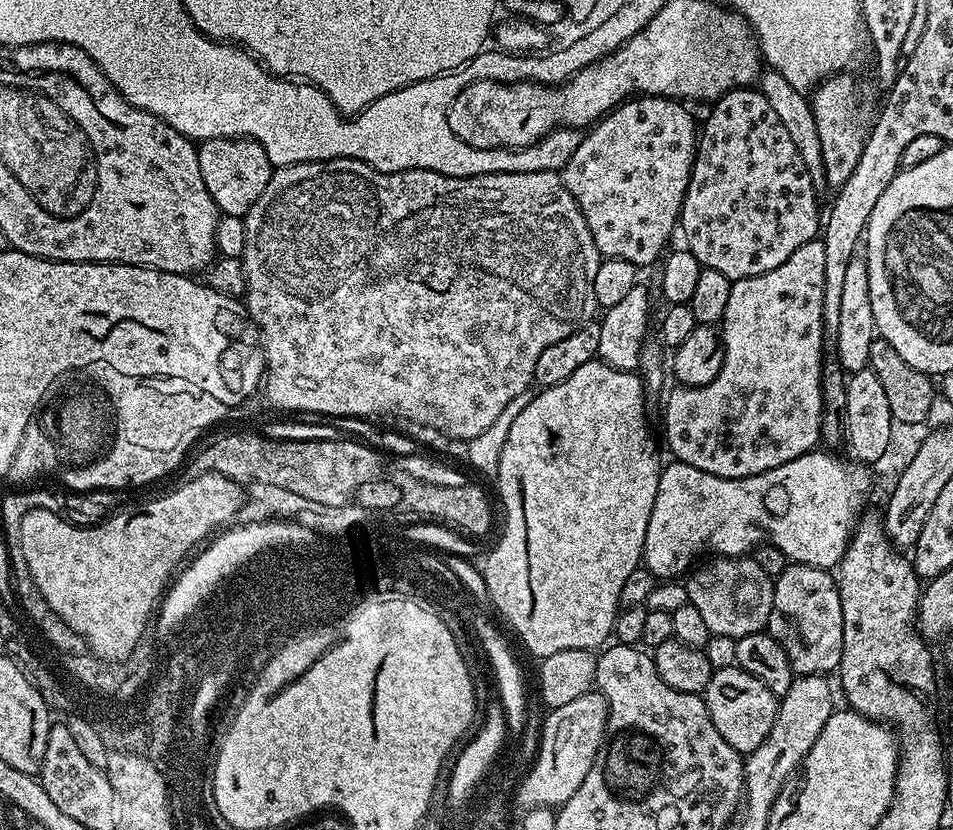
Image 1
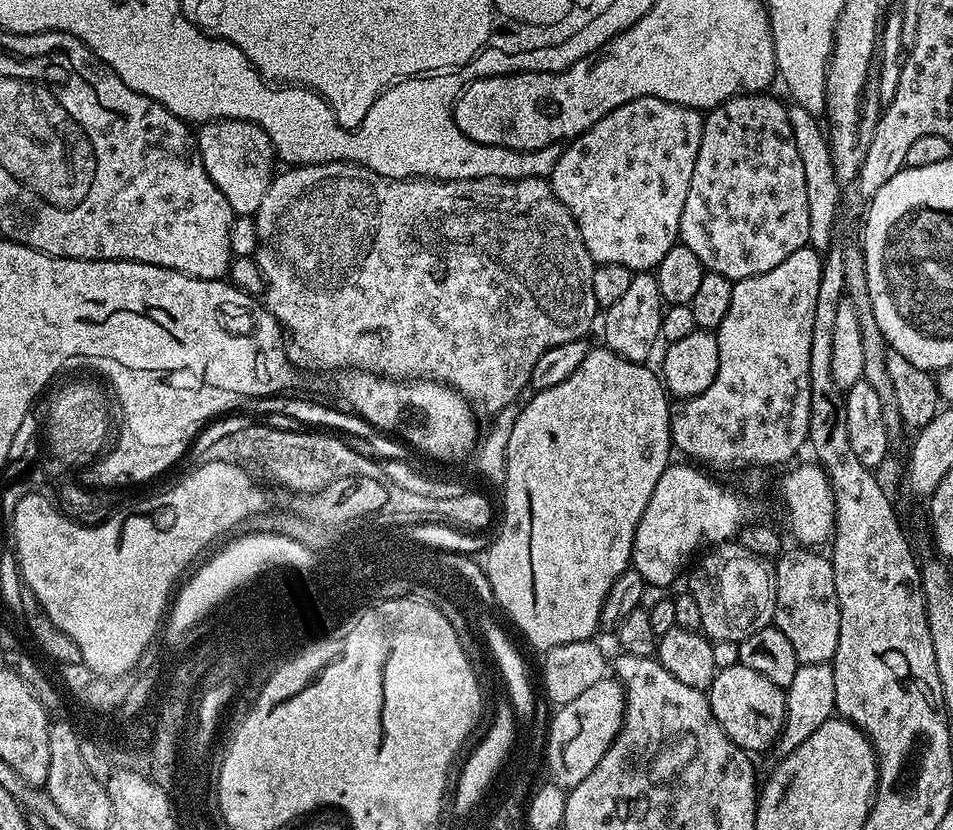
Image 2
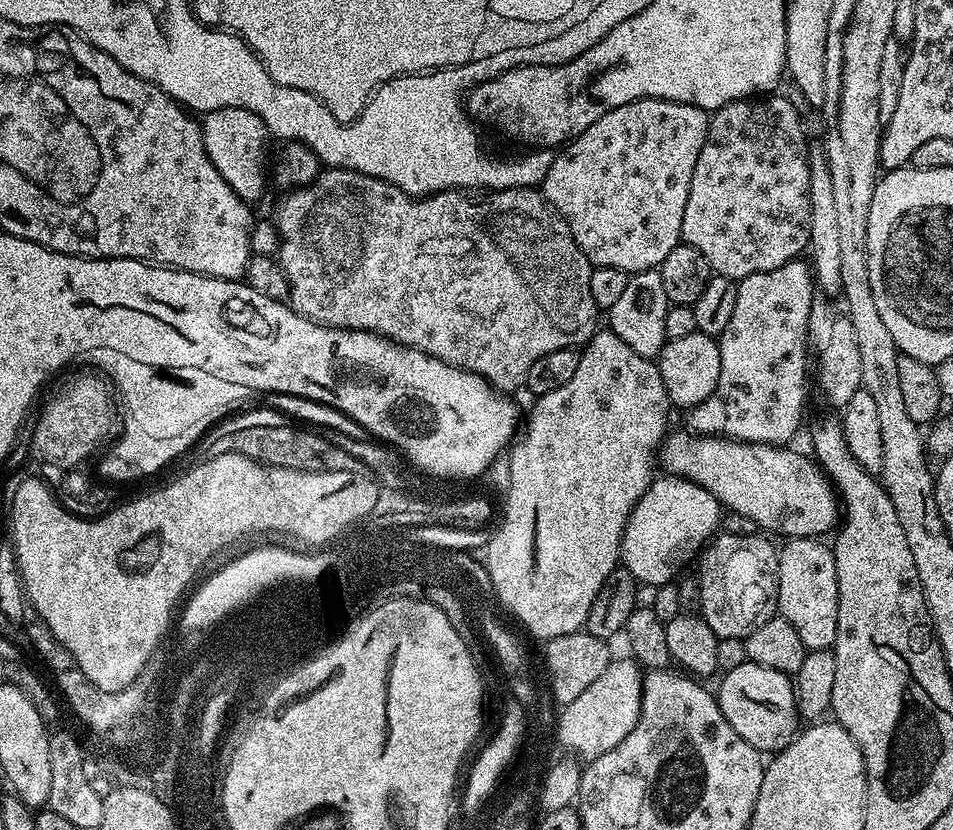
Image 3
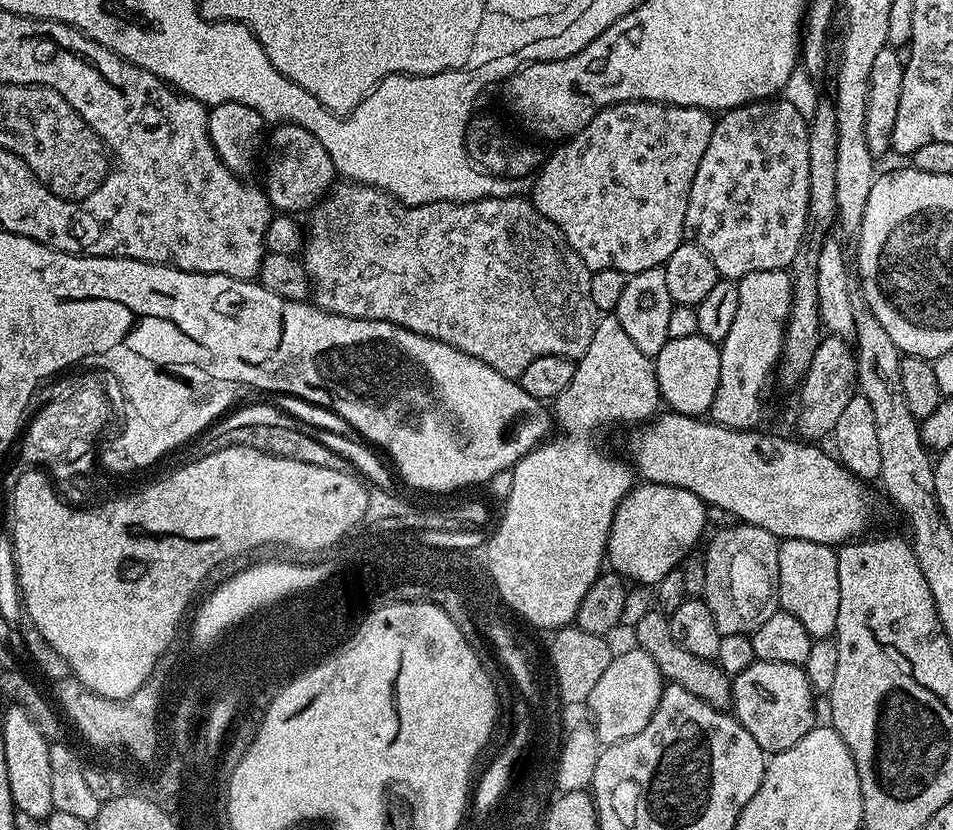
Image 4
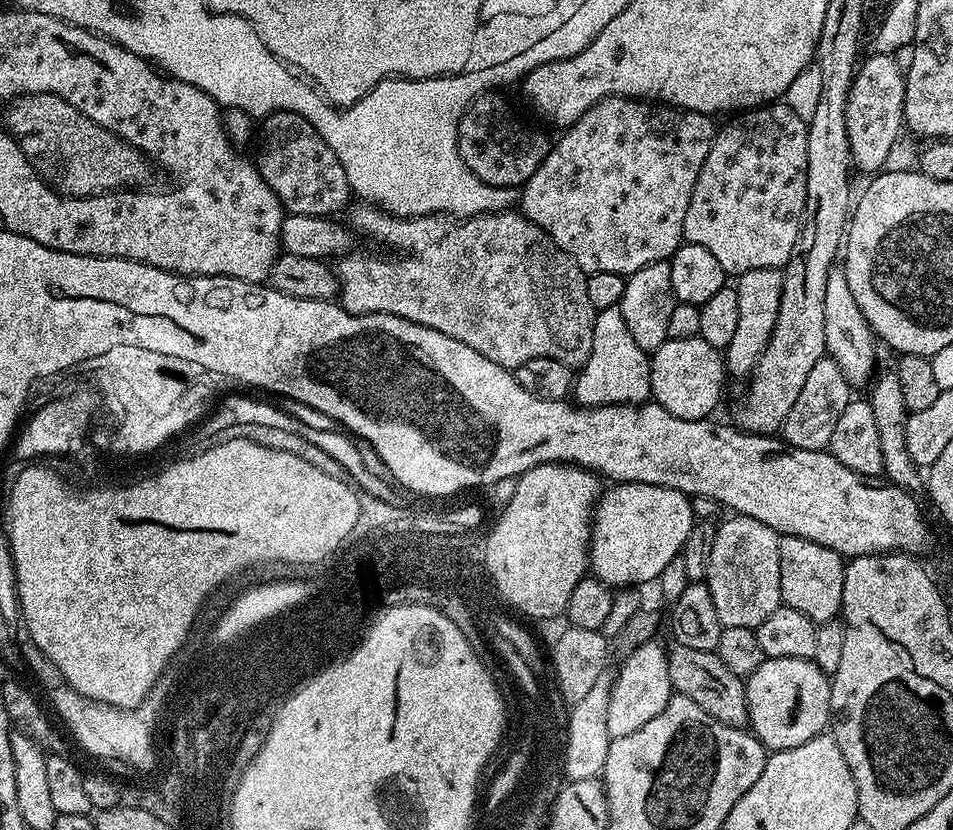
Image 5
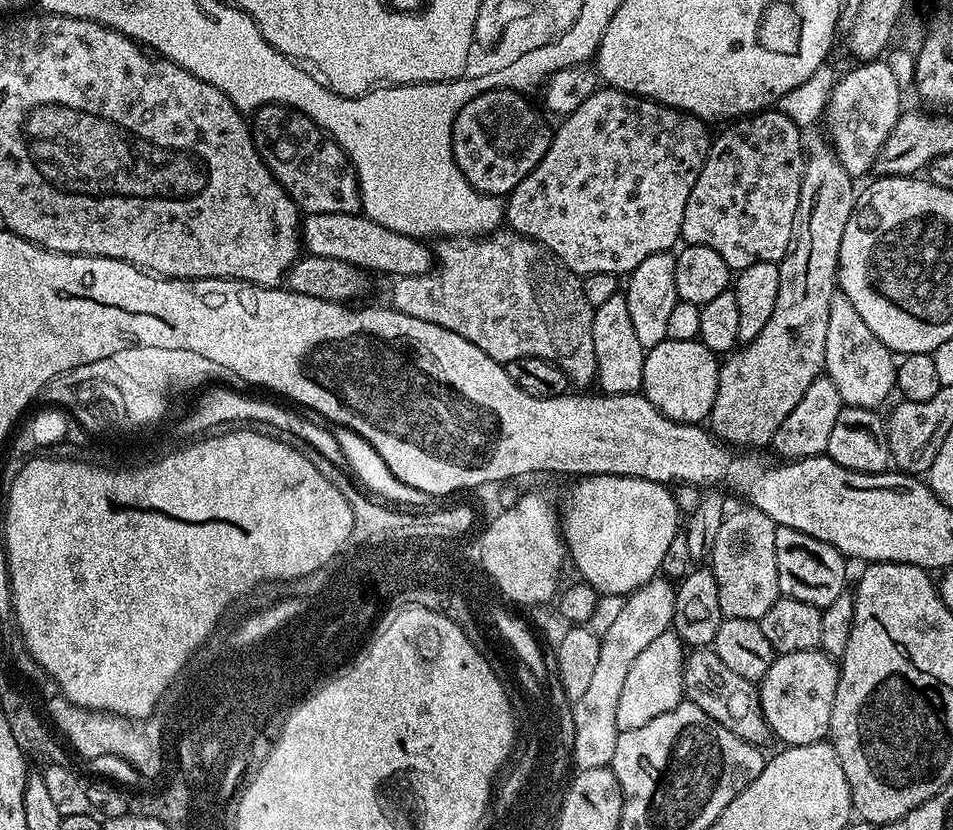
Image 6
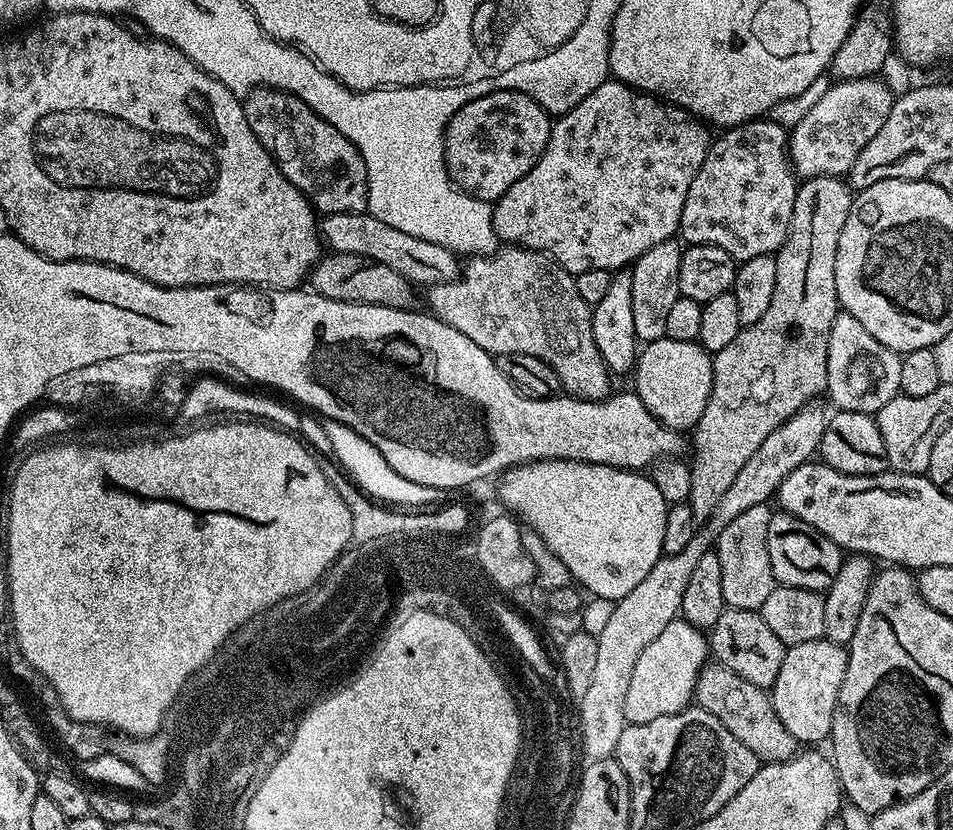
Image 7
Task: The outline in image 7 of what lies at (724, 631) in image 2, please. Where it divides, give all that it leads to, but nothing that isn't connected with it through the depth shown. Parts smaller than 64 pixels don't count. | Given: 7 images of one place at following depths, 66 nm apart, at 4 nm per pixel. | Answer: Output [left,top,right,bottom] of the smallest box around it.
[716,504,776,611]

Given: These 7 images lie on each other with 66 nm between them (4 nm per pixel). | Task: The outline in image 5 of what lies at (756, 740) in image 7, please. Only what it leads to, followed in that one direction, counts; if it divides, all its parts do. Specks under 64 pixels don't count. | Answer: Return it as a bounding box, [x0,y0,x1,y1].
[666,642,748,728]

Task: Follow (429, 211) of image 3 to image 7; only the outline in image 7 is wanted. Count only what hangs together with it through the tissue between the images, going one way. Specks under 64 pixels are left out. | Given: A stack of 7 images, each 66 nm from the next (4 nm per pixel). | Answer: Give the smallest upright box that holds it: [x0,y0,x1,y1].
[427,246,613,400]

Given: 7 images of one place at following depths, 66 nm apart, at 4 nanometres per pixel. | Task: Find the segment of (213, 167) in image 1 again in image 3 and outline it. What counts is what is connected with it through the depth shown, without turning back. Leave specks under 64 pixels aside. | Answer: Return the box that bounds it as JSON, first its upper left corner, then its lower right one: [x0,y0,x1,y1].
[200,107,270,204]

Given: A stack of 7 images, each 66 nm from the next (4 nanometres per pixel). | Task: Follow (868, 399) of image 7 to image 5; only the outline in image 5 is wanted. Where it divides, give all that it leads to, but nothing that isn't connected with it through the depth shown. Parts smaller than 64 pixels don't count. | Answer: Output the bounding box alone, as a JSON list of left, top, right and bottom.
[825,266,878,389]

